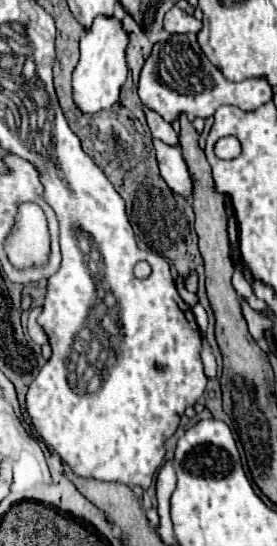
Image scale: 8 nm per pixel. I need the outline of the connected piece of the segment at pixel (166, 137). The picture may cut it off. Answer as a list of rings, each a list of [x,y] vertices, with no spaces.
[[[143,106],[143,112],[145,112],[145,118],[147,118],[147,126],[151,130],[151,134],[159,140],[163,140],[165,144],[173,144],[177,146],[179,140],[177,140],[177,132],[173,130],[173,126],[165,120],[161,120],[161,116],[157,116],[157,112],[153,112],[151,108],[145,108]]]

